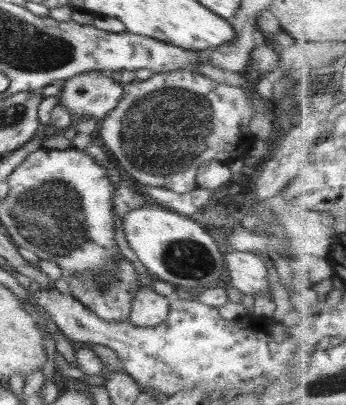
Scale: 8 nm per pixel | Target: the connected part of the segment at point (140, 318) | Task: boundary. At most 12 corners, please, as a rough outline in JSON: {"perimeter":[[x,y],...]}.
{"perimeter":[[139,287],[129,321],[153,327],[167,320],[171,299]]}

